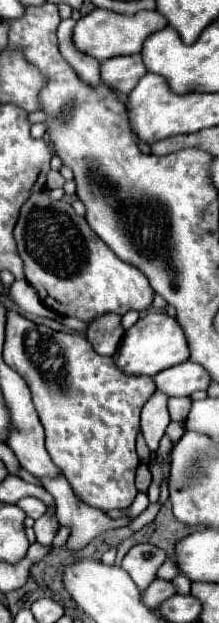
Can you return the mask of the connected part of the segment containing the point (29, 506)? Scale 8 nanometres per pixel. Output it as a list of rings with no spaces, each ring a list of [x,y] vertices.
[[[23,497],[17,505],[19,505],[29,517],[33,517],[33,519],[39,519],[39,517],[47,511],[45,503],[41,503],[37,497]]]

